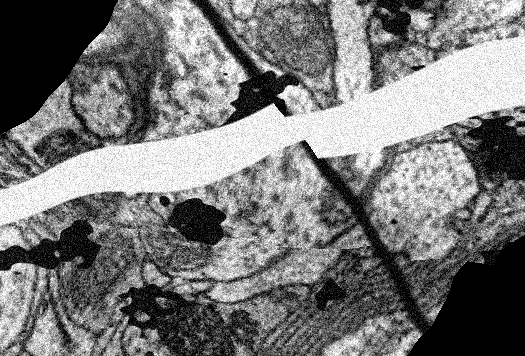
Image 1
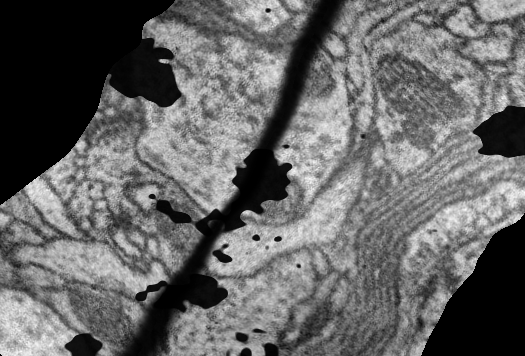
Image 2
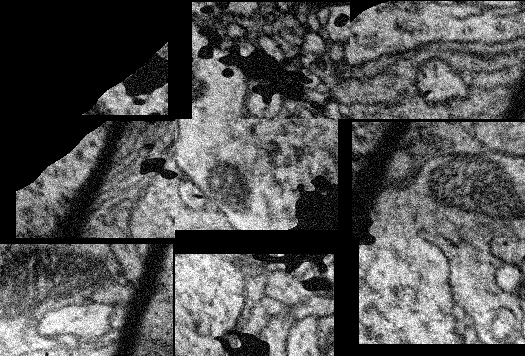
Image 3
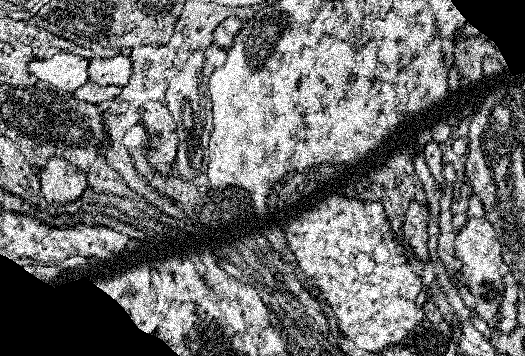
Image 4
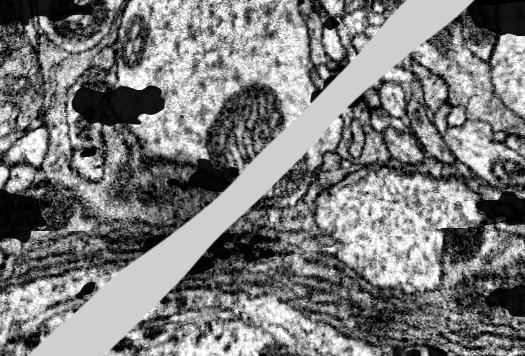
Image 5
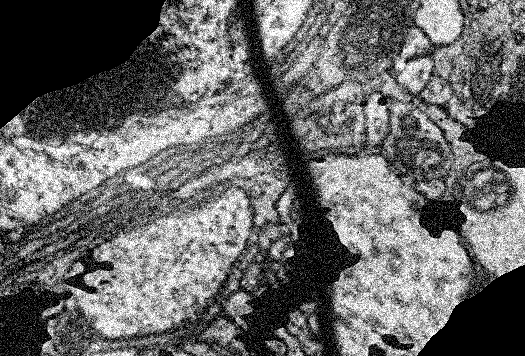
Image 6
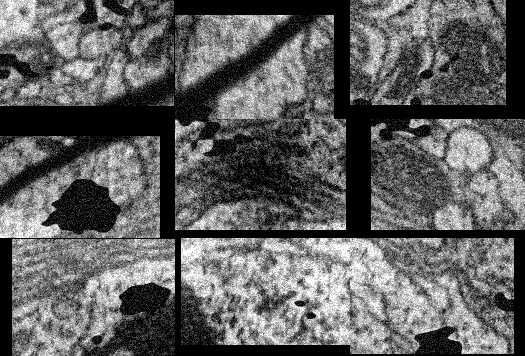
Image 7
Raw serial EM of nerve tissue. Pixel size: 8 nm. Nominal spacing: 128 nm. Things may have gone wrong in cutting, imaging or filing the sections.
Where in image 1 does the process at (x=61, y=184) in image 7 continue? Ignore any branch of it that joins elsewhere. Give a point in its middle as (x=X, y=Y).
(x=433, y=180)

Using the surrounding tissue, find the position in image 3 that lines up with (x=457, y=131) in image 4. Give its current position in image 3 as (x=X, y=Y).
(x=327, y=89)

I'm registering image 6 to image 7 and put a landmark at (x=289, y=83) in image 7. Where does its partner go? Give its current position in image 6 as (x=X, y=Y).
(x=371, y=185)

